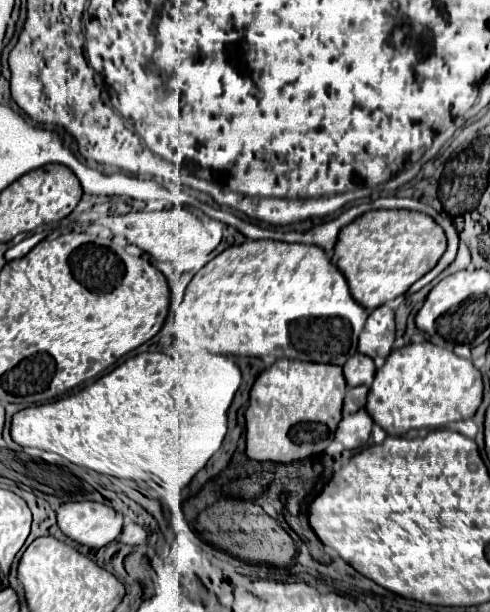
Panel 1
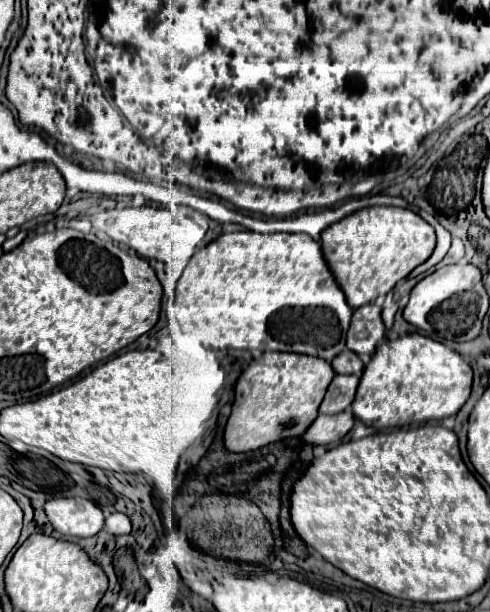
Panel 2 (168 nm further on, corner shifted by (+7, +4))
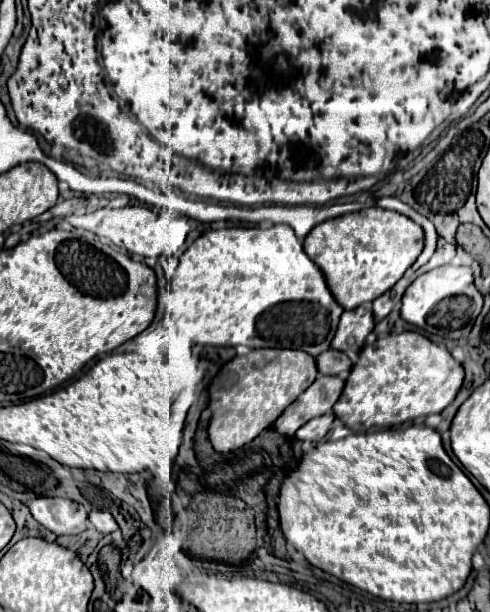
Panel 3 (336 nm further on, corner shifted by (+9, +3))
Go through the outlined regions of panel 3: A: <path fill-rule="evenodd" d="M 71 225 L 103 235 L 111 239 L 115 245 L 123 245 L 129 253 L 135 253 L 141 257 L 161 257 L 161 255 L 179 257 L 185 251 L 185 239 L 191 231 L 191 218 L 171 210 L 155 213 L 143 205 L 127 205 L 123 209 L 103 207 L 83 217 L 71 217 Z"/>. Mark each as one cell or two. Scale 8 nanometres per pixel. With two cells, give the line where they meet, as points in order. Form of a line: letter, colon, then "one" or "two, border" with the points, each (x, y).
A: one

